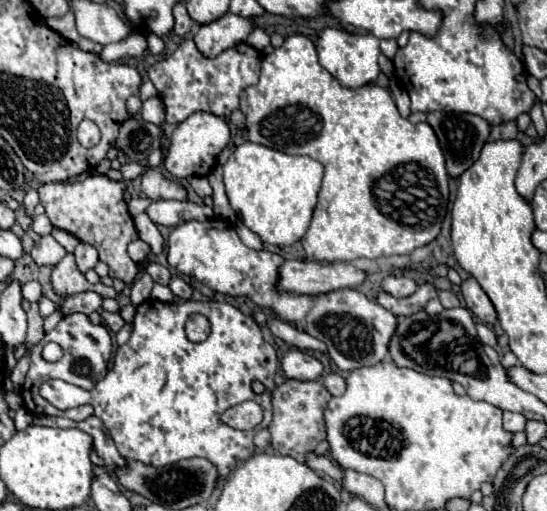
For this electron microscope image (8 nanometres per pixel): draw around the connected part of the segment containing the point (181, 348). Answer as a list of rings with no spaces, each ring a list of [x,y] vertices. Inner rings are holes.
[[[146,300],[136,308],[136,316],[132,322],[130,340],[118,348],[112,372],[100,380],[92,392],[84,392],[78,386],[72,386],[64,380],[48,380],[40,386],[40,396],[48,400],[58,410],[70,410],[80,406],[82,402],[94,406],[96,416],[104,422],[118,452],[126,460],[140,460],[144,464],[166,466],[184,458],[208,458],[220,472],[220,482],[228,478],[228,474],[238,466],[238,462],[248,460],[256,446],[252,442],[254,434],[266,428],[272,420],[272,390],[274,390],[274,374],[278,370],[276,350],[264,342],[260,326],[244,316],[240,310],[226,302],[194,302],[186,300],[182,304],[164,304],[158,300]],[[192,312],[204,314],[212,324],[212,334],[202,344],[194,344],[184,334],[184,322]],[[260,380],[266,386],[262,396],[254,396],[250,382]],[[244,400],[254,400],[264,410],[264,420],[252,432],[234,430],[220,422],[220,414],[230,406],[236,406]]]

